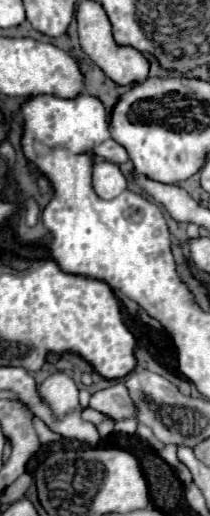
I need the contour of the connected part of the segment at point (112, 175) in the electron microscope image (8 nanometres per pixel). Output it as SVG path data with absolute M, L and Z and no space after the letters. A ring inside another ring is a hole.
M97 159L93 165L93 187L101 199L113 199L127 189L127 177L115 163Z

